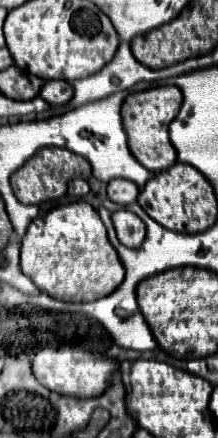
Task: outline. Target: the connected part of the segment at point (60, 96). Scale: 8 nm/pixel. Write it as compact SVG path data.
M47 81L39 95L51 105L65 105L73 99L73 85L67 81Z

